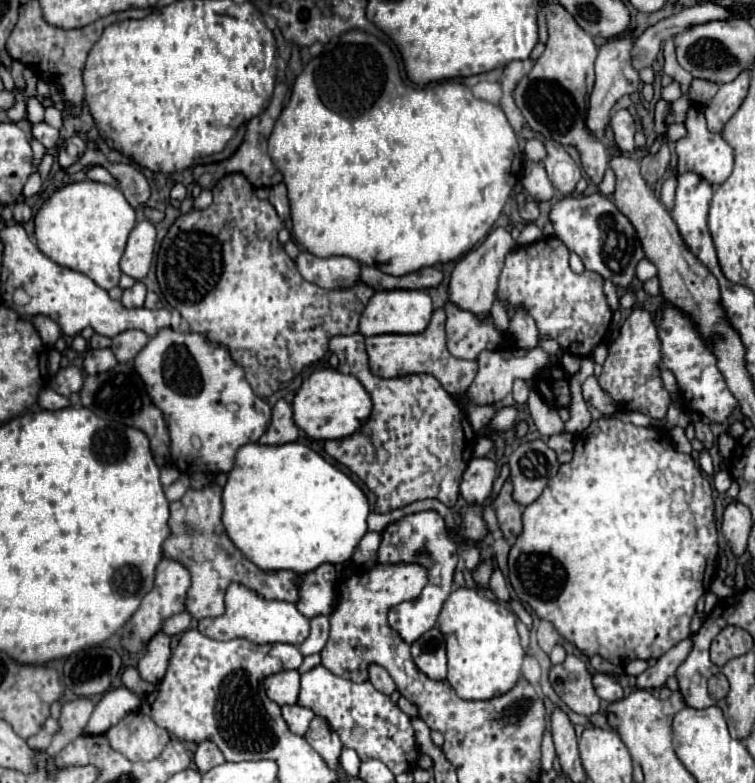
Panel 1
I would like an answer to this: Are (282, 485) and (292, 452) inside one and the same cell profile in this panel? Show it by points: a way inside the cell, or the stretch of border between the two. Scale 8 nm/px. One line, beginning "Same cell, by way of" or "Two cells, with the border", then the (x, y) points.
Same cell, by way of (292, 469)

